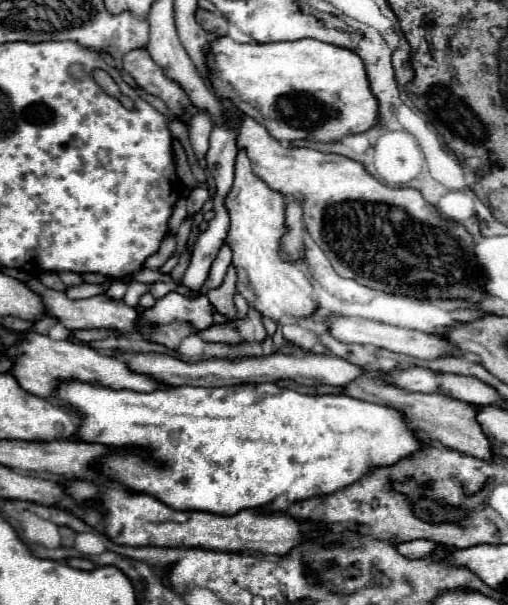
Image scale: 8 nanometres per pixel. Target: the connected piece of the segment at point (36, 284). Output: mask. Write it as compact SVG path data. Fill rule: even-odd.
M31 277L25 285L41 297L41 303L43 303L47 317L59 319L59 323L63 323L71 331L77 331L77 329L115 329L121 335L139 331L139 325L137 325L139 313L133 307L125 305L121 299L111 299L107 295L95 295L95 297L87 297L87 299L69 299L65 293L45 287L37 277Z

